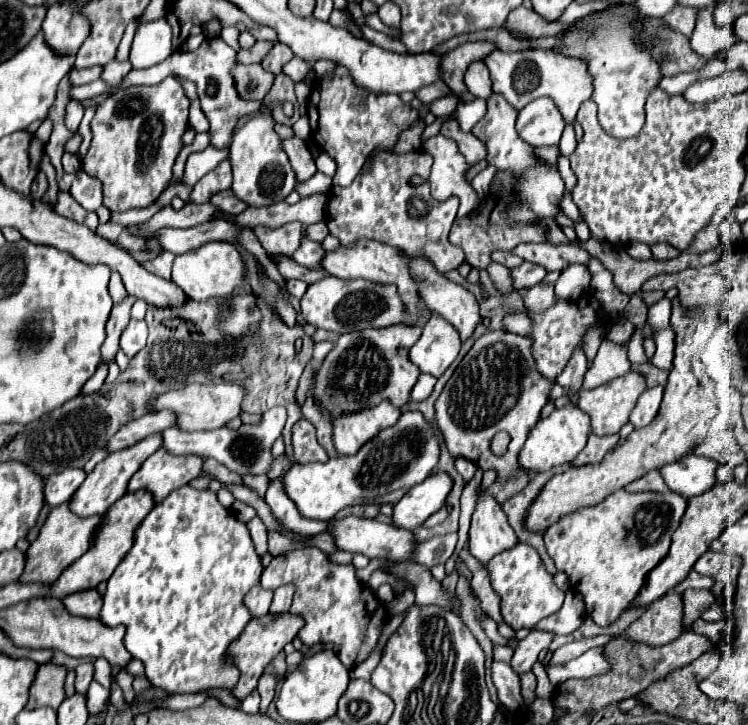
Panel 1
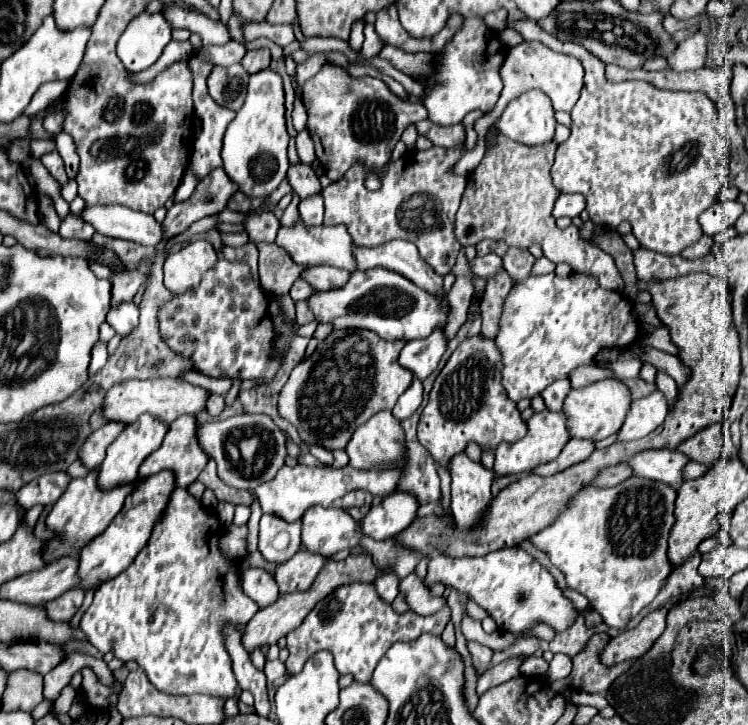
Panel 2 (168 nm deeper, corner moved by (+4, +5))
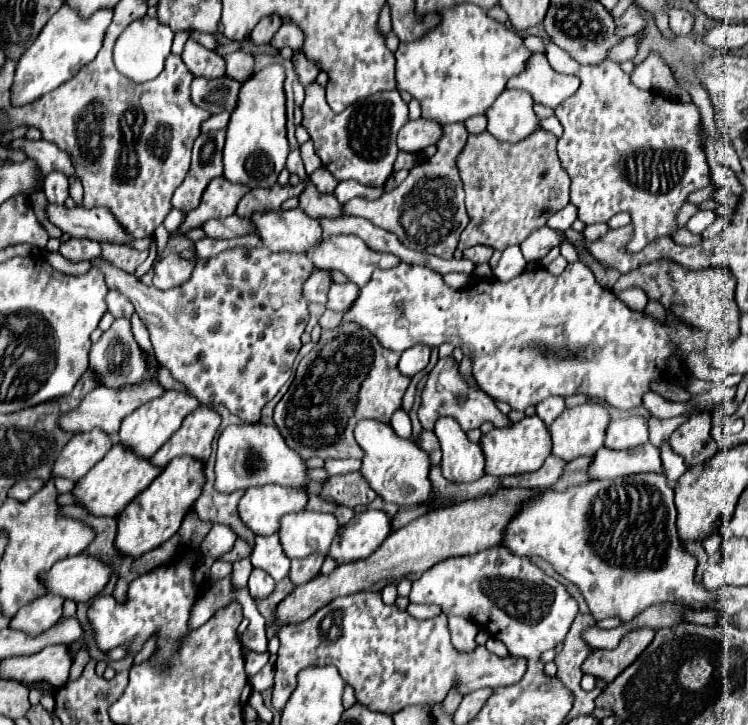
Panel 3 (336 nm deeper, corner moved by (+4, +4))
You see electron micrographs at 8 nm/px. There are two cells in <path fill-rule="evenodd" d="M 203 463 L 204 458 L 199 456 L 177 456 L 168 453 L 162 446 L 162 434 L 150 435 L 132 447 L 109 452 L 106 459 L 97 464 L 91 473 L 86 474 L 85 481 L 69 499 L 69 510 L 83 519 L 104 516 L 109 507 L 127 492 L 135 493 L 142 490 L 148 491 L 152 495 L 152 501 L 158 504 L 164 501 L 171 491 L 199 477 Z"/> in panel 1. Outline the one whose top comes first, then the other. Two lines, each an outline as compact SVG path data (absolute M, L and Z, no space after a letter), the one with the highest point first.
M153 434L135 443L132 447L113 453L109 452L106 459L97 464L91 473L86 474L85 481L69 499L69 510L83 519L104 516L115 501L127 494L127 487L131 477L139 470L145 459L160 449L161 446L162 434Z
M161 446L145 459L131 477L127 492L148 491L152 495L152 501L158 504L164 501L171 491L199 477L203 463L204 458L195 455L173 455Z

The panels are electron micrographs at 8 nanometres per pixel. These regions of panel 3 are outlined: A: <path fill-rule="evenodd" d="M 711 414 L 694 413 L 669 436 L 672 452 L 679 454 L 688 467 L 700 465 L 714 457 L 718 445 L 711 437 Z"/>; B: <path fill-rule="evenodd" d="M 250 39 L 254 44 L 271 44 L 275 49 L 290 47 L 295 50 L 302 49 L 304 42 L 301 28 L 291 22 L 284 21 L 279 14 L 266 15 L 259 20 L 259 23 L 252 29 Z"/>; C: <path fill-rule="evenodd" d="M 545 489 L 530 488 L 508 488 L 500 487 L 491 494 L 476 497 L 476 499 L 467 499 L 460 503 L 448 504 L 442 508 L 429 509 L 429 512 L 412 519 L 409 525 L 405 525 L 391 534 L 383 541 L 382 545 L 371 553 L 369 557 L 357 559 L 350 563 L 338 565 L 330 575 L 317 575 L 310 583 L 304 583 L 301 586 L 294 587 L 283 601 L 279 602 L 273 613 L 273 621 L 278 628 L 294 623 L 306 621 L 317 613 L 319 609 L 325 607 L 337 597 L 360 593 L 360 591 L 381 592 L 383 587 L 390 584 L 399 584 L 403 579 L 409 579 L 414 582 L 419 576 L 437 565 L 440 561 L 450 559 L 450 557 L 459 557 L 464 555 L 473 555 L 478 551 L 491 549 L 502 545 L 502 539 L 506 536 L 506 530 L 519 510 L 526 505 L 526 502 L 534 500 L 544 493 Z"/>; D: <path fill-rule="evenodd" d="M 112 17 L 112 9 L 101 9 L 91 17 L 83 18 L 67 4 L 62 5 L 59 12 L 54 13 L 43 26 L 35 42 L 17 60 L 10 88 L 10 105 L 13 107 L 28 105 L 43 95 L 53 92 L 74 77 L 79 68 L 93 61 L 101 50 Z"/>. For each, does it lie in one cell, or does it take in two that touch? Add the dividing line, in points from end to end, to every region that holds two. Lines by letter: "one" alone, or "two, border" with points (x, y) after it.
A: one
B: two, border (285, 21), (271, 37), (270, 42)
C: one
D: one

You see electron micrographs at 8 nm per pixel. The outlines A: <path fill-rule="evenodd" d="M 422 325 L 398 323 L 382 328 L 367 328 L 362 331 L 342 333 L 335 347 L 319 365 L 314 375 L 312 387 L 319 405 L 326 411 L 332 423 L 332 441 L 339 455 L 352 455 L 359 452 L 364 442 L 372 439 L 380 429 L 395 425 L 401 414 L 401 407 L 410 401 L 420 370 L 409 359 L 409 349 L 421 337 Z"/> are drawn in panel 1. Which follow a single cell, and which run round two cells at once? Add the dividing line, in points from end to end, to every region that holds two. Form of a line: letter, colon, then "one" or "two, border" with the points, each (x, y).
A: two, border (399, 408), (389, 399), (383, 399), (371, 407), (351, 412), (341, 412), (331, 419)

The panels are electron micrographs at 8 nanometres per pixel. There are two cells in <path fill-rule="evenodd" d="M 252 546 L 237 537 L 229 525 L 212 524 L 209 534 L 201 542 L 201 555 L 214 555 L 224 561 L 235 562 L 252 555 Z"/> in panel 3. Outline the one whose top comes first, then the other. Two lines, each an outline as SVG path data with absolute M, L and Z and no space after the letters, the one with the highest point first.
M212 524L209 534L201 542L201 555L218 556L228 553L233 548L237 538L235 531L229 525Z
M242 537L235 539L235 543L233 545L234 546L231 551L228 551L228 553L222 555L218 555L218 559L235 562L239 559L250 557L250 555L252 555L253 547L248 545L248 542L244 541Z

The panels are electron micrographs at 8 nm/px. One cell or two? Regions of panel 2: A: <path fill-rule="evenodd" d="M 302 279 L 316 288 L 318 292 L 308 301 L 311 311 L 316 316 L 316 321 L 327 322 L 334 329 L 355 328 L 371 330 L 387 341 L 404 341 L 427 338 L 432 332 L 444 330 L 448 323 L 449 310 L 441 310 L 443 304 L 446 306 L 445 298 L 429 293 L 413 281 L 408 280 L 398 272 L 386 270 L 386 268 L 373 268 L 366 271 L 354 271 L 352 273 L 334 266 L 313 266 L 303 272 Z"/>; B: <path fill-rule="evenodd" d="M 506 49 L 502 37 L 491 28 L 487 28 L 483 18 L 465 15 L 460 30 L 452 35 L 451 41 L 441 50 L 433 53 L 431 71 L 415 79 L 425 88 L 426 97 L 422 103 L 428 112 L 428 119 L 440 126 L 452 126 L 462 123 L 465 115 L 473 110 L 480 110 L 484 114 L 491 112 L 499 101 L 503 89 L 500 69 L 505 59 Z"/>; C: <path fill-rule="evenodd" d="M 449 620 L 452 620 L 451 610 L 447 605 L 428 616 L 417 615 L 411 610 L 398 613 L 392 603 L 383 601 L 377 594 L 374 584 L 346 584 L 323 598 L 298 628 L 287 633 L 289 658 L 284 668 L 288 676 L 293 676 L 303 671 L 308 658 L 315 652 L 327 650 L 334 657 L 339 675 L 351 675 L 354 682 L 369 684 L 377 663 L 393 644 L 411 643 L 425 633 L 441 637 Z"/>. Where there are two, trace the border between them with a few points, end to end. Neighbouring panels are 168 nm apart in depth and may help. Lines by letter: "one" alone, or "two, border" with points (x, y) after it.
A: two, border (351, 273), (343, 287), (318, 291)
B: one
C: one

